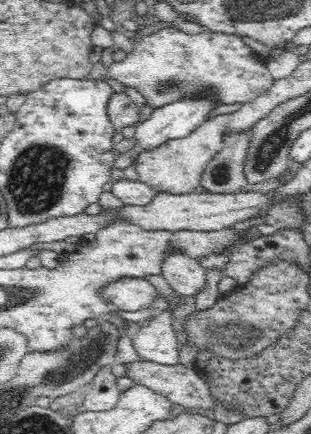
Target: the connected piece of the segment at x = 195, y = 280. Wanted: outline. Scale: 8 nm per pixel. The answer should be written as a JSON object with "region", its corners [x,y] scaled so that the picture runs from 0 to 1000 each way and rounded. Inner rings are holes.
{"region":[[[572,578],[531,590],[518,608],[518,634],[579,680],[630,680],[662,654],[662,620],[643,611],[637,597]]]}

